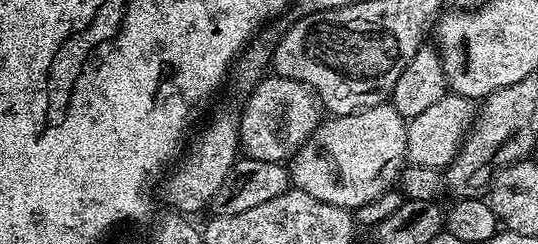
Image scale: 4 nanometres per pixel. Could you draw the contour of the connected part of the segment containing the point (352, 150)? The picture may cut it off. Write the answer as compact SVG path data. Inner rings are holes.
M384 102L372 108L363 108L348 116L331 116L324 119L316 128L311 139L295 152L289 161L292 185L305 194L313 194L320 202L329 202L329 206L341 206L354 210L366 203L379 199L387 191L396 187L408 163L407 158L408 121L390 104Z

